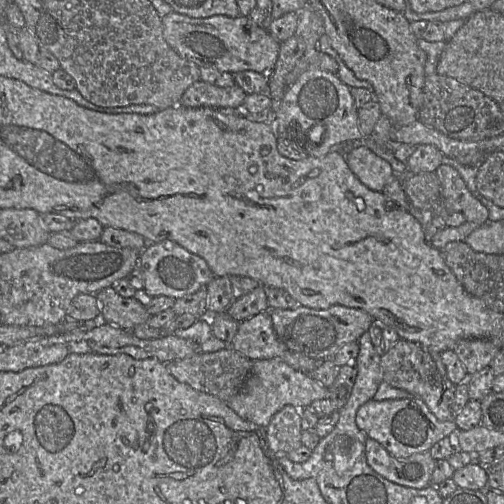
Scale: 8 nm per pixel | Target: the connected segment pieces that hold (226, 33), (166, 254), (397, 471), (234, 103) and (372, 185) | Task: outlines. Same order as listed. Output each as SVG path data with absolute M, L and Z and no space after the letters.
M171 11L162 18L162 26L163 37L169 46L199 67L211 67L232 74L245 70L267 74L279 55L280 42L243 15L234 18L225 15L191 18Z
M170 240L147 244L140 252L138 270L142 289L151 297L181 298L204 288L215 277L202 257Z
M370 438L365 443L365 456L368 465L379 475L393 483L414 489L430 485L436 463L428 451L396 458Z
M199 80L184 92L180 104L185 107L233 108L241 111L246 95L236 85L218 87Z
M367 147L349 149L345 158L351 171L371 190L382 191L395 175L392 166Z

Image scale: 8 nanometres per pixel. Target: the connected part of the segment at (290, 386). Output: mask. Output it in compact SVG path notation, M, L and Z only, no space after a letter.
M279 358L254 360L252 369L241 390L227 402L241 418L265 428L276 412L287 405L299 409L309 407L319 399L326 399L328 388L306 374L294 369Z

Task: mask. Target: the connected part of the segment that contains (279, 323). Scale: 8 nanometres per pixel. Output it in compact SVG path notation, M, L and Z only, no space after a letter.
M298 305L293 309L269 310L277 338L292 352L315 360L332 360L346 343L357 341L367 332L374 318L359 308L332 305L327 309L314 309Z

